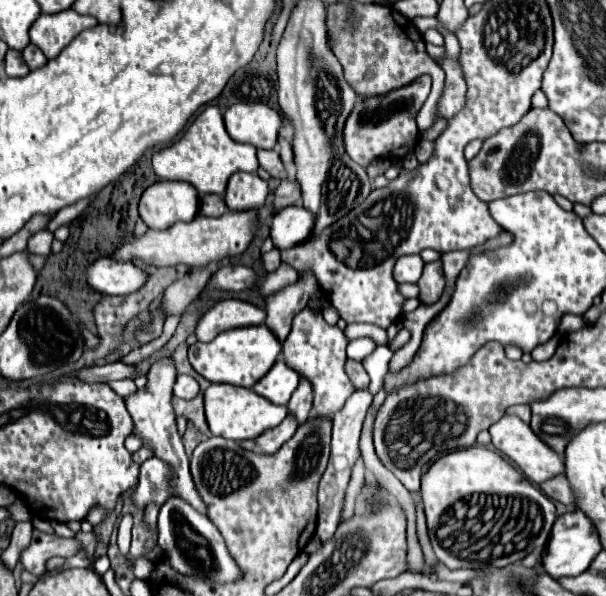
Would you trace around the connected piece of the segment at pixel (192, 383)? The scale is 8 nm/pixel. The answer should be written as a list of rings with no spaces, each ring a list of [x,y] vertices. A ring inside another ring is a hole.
[[[180,374],[180,376],[176,378],[176,384],[174,384],[174,394],[176,394],[178,398],[186,398],[186,400],[190,400],[190,398],[194,398],[198,392],[200,392],[198,382],[196,382],[192,376]]]

